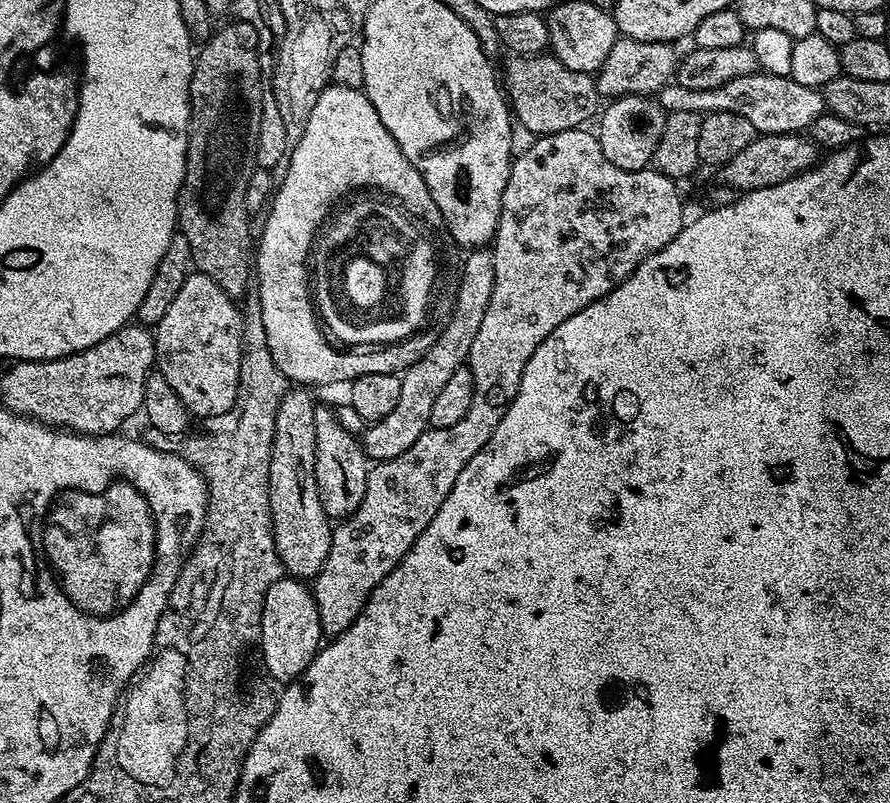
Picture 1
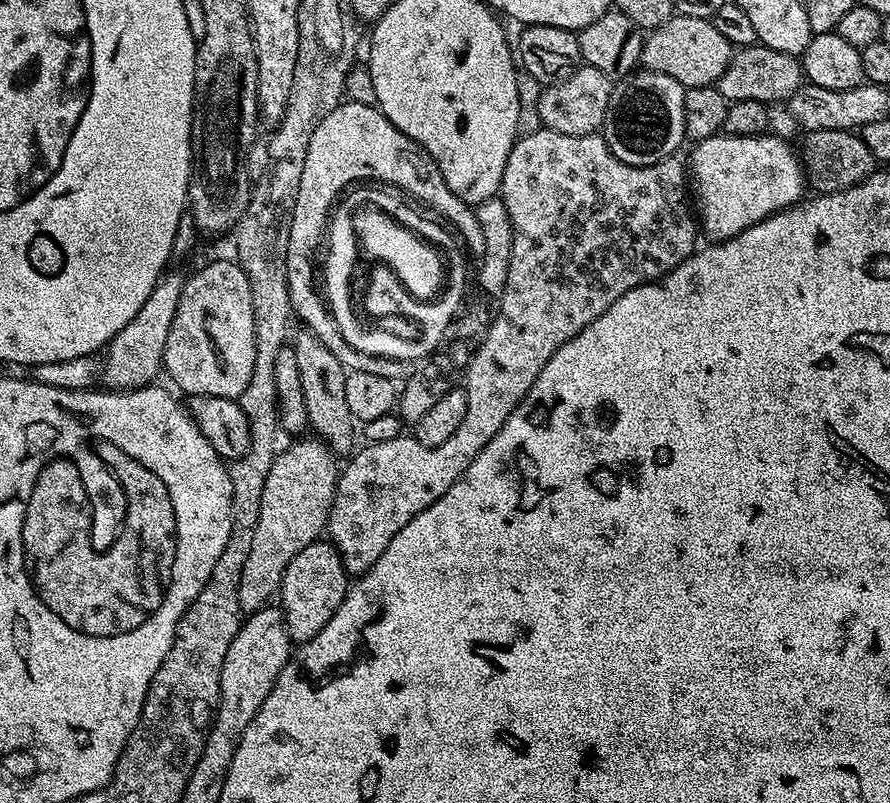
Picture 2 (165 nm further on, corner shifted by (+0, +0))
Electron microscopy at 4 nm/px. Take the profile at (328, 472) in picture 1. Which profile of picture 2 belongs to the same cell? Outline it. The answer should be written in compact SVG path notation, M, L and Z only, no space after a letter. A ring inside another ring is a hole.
M300 330L294 341L296 357L298 358L298 370L302 378L302 390L306 394L306 410L308 411L308 423L311 431L319 439L323 440L333 453L351 453L352 427L354 421L350 414L350 406L346 406L346 378L348 372L344 364L322 346L316 335L307 330Z

